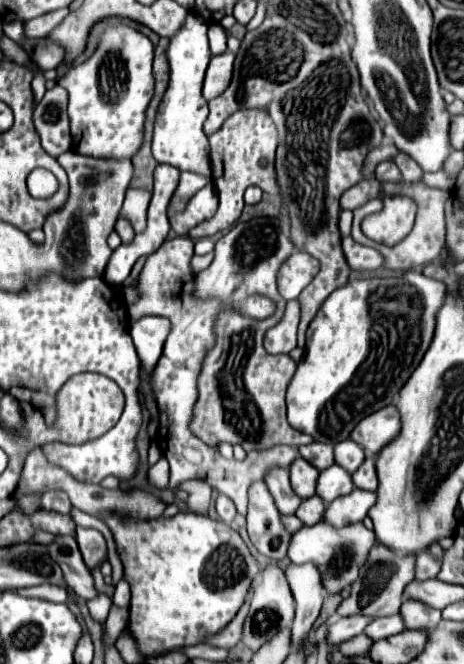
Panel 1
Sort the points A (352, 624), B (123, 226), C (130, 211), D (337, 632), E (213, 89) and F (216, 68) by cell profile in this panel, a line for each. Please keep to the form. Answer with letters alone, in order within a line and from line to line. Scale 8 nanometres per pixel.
A D
B
C
E F

